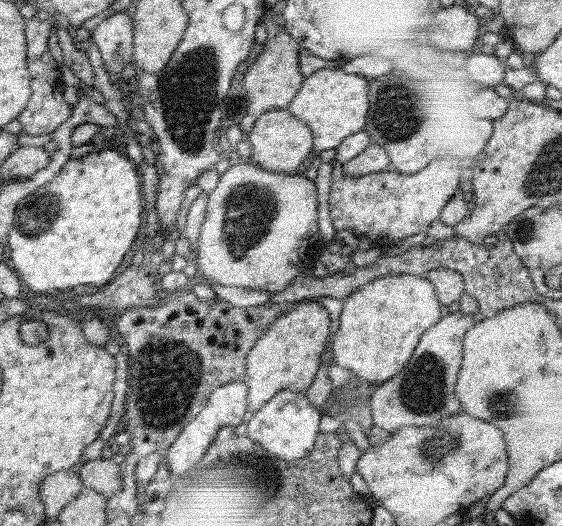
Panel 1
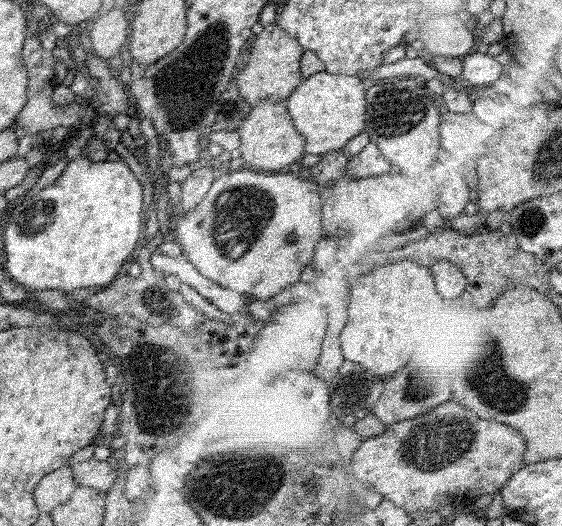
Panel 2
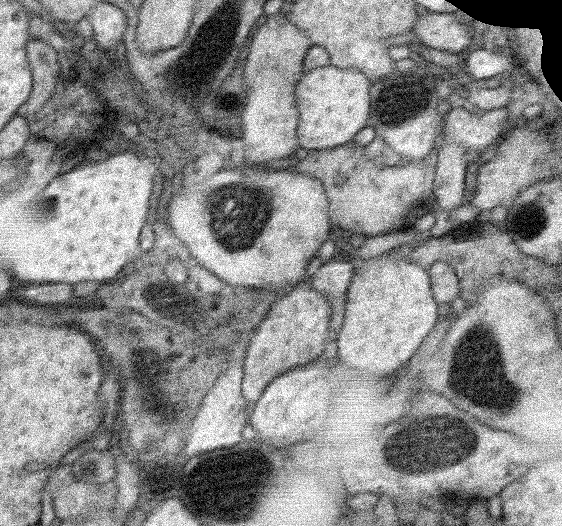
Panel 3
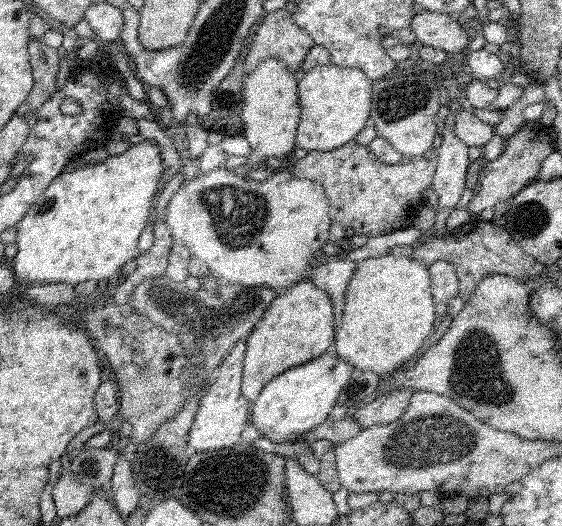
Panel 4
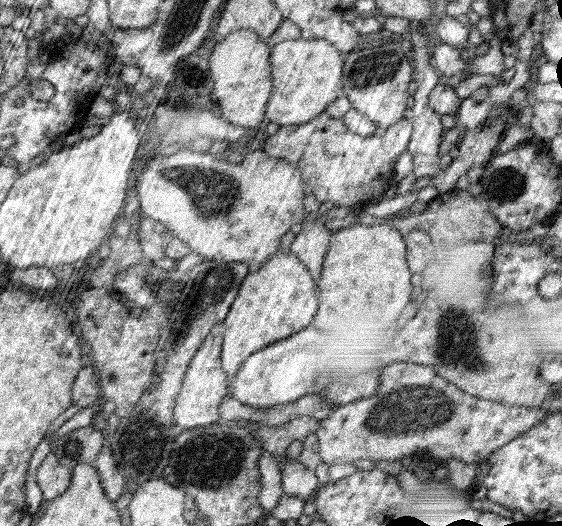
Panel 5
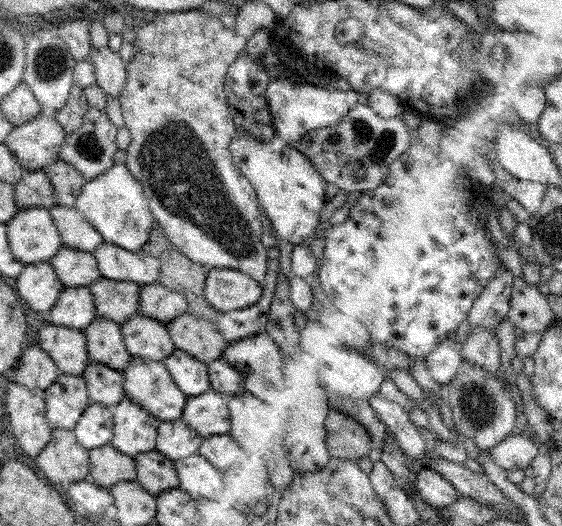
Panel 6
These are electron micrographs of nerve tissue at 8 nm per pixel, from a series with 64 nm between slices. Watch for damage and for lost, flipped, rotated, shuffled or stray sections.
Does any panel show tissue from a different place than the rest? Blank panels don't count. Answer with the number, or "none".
6

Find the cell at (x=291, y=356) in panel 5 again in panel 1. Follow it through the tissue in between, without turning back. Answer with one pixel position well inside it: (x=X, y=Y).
(x=288, y=427)

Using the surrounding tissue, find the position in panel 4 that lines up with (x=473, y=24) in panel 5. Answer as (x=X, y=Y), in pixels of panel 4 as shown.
(x=504, y=55)

